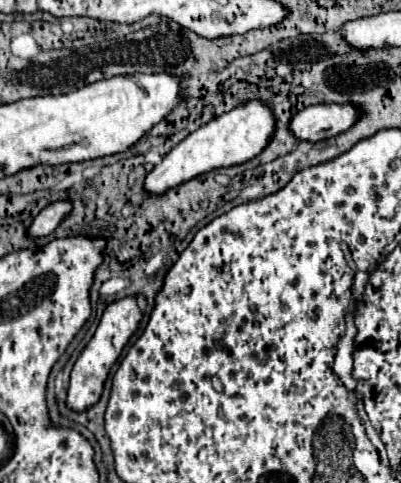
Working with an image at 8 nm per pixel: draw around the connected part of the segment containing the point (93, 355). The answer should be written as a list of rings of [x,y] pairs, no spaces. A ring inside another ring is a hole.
[[[135,297],[119,299],[105,309],[93,339],[87,343],[87,347],[83,349],[83,353],[79,355],[79,359],[71,371],[71,383],[69,383],[69,391],[67,391],[67,405],[71,409],[81,411],[81,409],[87,409],[89,405],[95,405],[99,401],[101,391],[103,391],[103,383],[109,375],[109,369],[113,367],[113,363],[121,355],[129,337],[135,333],[139,321],[141,321],[141,311],[137,307]]]

